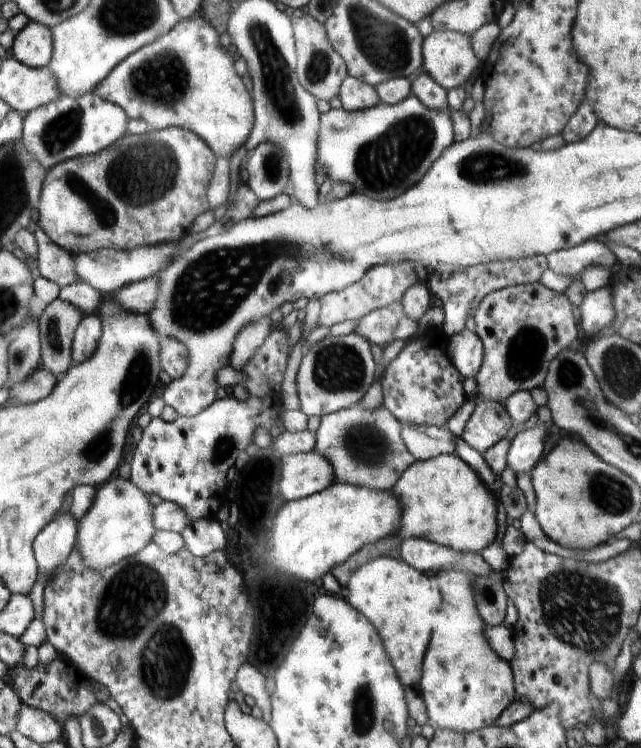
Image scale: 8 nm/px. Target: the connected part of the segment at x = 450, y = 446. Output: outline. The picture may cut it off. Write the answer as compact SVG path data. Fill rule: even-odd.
M401 424L401 438L407 450L419 462L425 462L437 456L455 456L455 436L449 432L449 428Z

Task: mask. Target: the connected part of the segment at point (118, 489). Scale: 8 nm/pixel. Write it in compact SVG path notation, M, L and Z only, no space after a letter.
M117 476L115 480L103 484L93 508L81 518L77 548L89 568L103 572L121 560L139 556L139 552L151 544L155 532L159 530L155 530L153 524L153 504L149 502L149 496L135 486L135 482Z

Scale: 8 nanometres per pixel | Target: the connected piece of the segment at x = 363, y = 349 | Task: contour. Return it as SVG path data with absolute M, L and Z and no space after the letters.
M355 332L347 336L327 336L315 342L297 374L301 412L311 416L327 416L339 410L355 408L369 386L375 382L375 362L371 356L371 346L359 338Z

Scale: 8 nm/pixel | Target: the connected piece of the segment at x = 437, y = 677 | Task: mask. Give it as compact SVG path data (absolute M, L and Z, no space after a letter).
M445 570L435 576L435 586L443 596L443 604L439 604L439 628L435 628L427 660L423 660L423 684L417 682L431 730L473 732L493 726L517 696L511 662L499 658L483 636L487 624L475 610L471 594L473 576L463 570Z

